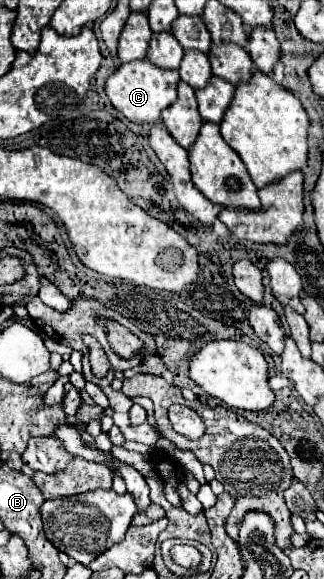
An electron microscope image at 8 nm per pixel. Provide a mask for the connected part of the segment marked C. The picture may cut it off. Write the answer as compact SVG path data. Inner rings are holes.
M148 59L122 63L104 83L104 91L108 99L112 101L114 109L118 109L128 121L138 125L150 125L160 121L160 111L174 103L178 97L176 85L178 85L178 71L172 69L160 69L152 65Z

